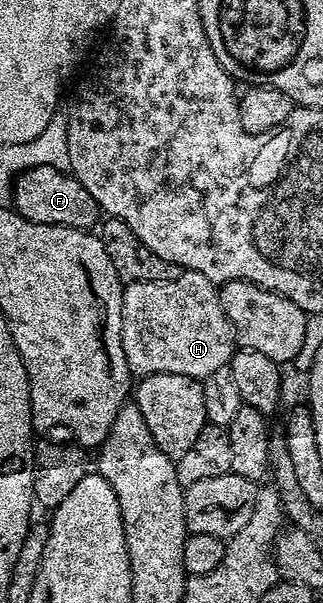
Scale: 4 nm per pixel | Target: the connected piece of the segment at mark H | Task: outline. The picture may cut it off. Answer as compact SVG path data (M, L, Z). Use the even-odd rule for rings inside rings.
M183 270L176 280L125 283L122 343L131 375L179 374L201 380L227 365L234 355L236 339L218 292L215 283L195 270Z

